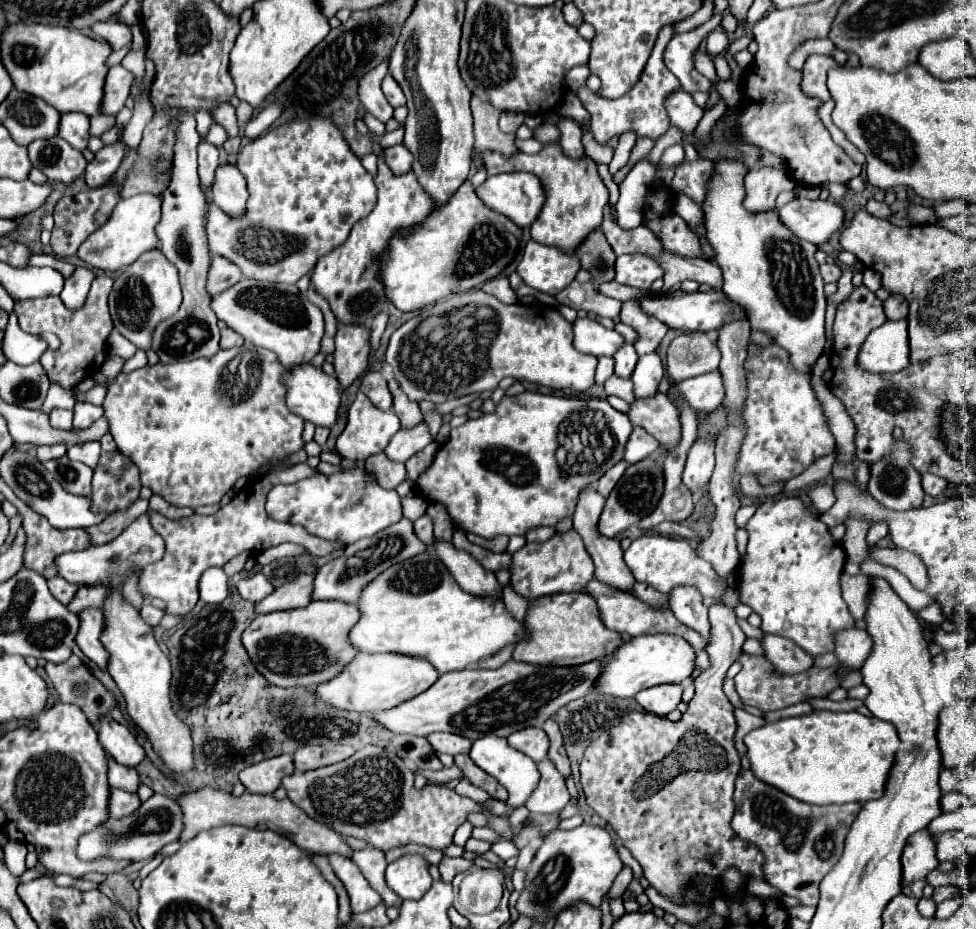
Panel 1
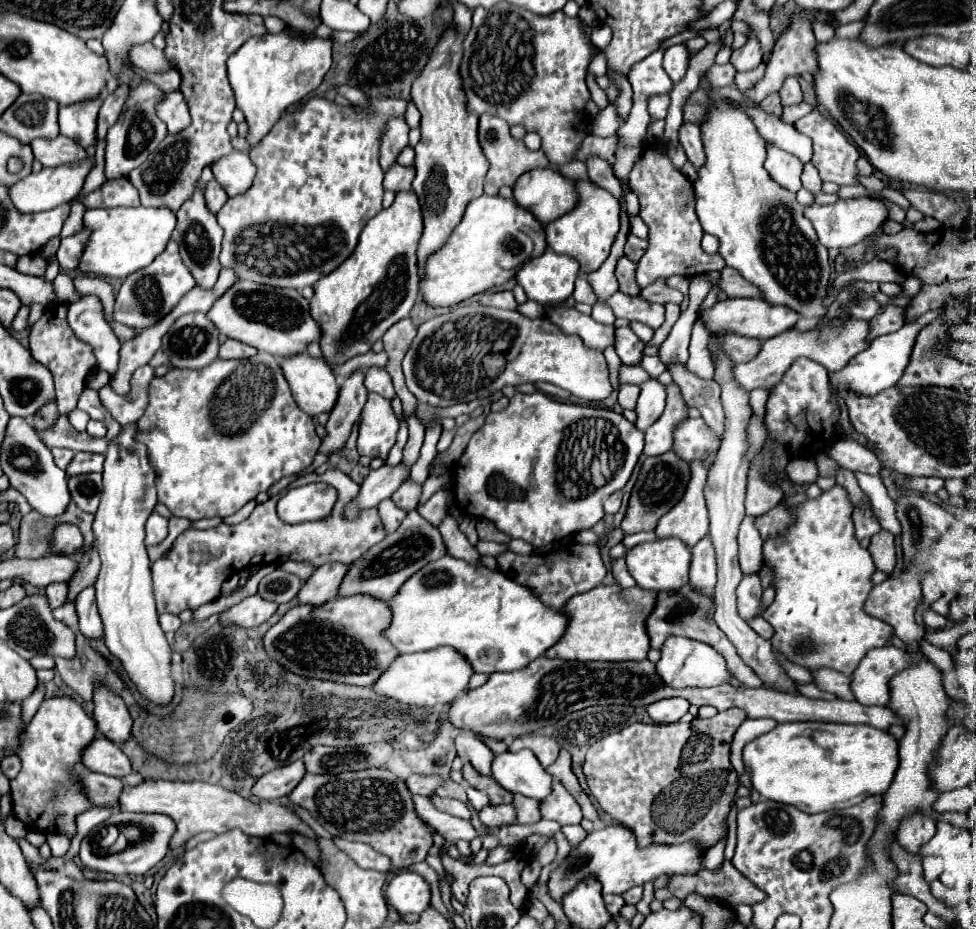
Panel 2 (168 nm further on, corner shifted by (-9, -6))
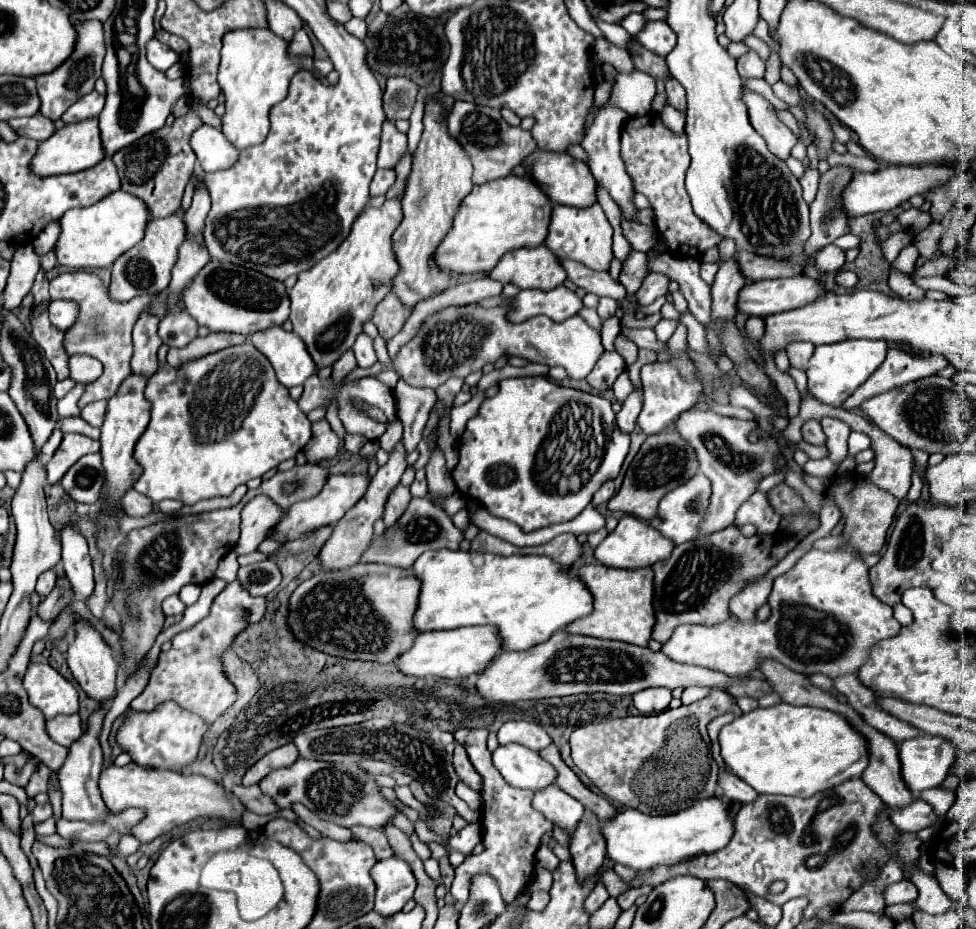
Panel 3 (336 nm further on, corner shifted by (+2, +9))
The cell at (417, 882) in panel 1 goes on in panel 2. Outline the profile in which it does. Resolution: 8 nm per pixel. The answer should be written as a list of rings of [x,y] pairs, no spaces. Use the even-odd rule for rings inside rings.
[[[402,873],[388,885],[388,901],[400,913],[422,913],[430,903],[430,885],[418,873]]]

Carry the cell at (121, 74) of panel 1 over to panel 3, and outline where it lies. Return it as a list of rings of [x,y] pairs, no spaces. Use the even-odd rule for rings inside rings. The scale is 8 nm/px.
[[[93,90],[91,94],[83,96],[73,106],[69,106],[69,110],[61,116],[61,120],[63,122],[79,122],[79,120],[85,120],[85,118],[95,118],[95,116],[101,114],[103,102],[105,102],[105,98]]]

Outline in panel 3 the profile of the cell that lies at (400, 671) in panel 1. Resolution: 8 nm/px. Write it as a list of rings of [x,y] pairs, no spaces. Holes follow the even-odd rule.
[[[469,626],[455,630],[433,630],[421,632],[411,650],[401,654],[395,662],[403,674],[409,676],[433,676],[433,678],[449,678],[461,680],[469,676],[481,674],[493,658],[501,654],[501,636],[493,626]]]

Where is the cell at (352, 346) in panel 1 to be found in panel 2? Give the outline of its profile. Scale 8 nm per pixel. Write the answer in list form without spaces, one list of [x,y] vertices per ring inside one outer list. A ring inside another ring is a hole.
[[[356,369],[340,387],[340,395],[336,401],[336,407],[330,413],[330,419],[326,423],[328,437],[322,441],[320,453],[334,453],[338,451],[348,435],[352,425],[360,419],[360,411],[366,403],[366,387],[364,387],[364,371]]]

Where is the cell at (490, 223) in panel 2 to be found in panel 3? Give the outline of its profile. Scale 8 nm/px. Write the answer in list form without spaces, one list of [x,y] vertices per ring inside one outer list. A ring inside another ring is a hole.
[[[509,174],[505,178],[475,186],[461,202],[453,228],[437,248],[437,266],[453,274],[489,272],[495,268],[503,254],[543,244],[551,220],[551,210],[553,202],[529,176]]]

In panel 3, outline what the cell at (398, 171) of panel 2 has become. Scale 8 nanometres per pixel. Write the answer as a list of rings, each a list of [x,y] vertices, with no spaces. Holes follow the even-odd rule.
[[[377,170],[371,182],[371,198],[385,194],[393,182],[395,182],[395,170]]]

